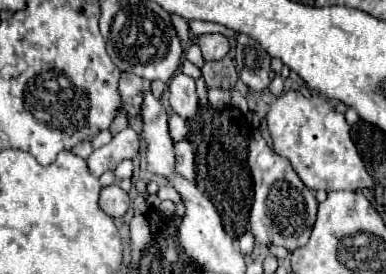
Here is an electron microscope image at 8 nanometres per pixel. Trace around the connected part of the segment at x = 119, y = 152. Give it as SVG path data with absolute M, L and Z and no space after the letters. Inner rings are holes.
M125 128L123 132L115 134L107 146L97 148L87 158L87 164L95 176L101 176L107 170L115 170L115 166L121 160L133 158L137 152L139 152L139 134L133 132L131 128Z

